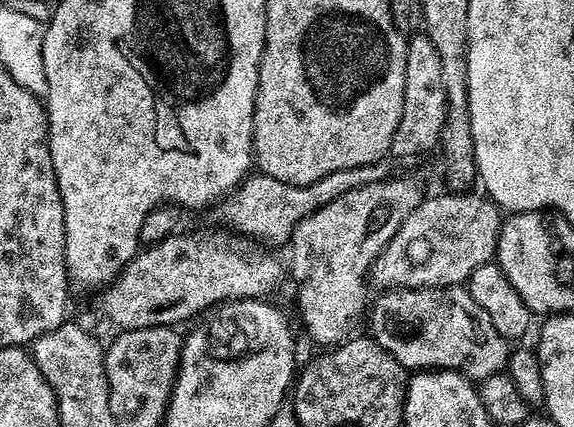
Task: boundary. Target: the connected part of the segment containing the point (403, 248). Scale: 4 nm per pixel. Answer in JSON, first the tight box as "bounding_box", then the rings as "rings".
{"bounding_box":[370,192,502,290],"rings":[[[443,192],[437,197],[425,196],[419,207],[406,215],[402,227],[394,231],[388,246],[378,254],[370,274],[371,284],[376,284],[377,290],[464,285],[473,271],[495,258],[502,224],[500,206],[479,192]]]}

